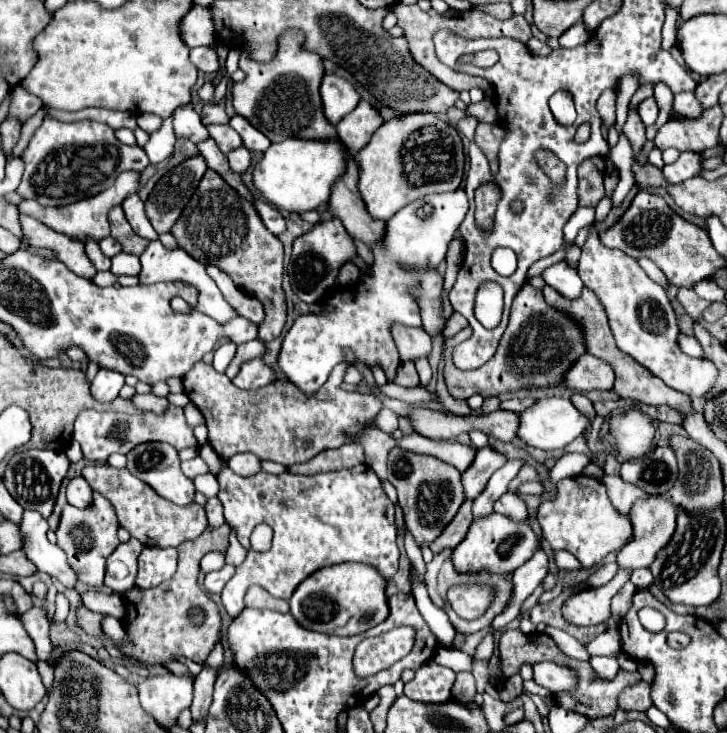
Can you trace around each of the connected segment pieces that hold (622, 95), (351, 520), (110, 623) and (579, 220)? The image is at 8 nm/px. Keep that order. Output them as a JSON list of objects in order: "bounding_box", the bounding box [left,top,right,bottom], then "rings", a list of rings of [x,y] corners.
[{"bounding_box":[616,78,636,135],"rings":[[[626,78],[620,82],[618,90],[616,90],[616,130],[619,135],[623,133],[624,122],[628,118],[628,102],[632,98],[632,94],[636,92],[636,86],[634,86],[634,78]]]},{"bounding_box":[218,464,398,618],"rings":[[[368,464],[312,476],[258,472],[248,478],[224,468],[218,474],[218,482],[218,498],[224,506],[226,524],[234,528],[236,538],[244,548],[250,548],[248,538],[260,522],[274,530],[272,548],[268,552],[250,550],[222,590],[222,604],[232,618],[244,608],[244,594],[252,584],[262,586],[274,598],[288,600],[302,580],[324,566],[362,562],[374,566],[384,580],[390,580],[396,574],[398,546],[394,504]]]},{"bounding_box":[102,616,124,640],"rings":[[[106,616],[102,626],[104,626],[104,630],[106,630],[106,634],[108,634],[110,638],[116,638],[116,640],[118,640],[118,638],[124,636],[124,628],[122,628],[122,624],[120,624],[114,616]]]},{"bounding_box":[564,206,596,242],"rings":[[[580,206],[580,208],[572,214],[570,222],[564,226],[566,242],[572,242],[572,240],[576,238],[576,234],[578,234],[578,230],[580,230],[582,226],[586,226],[586,224],[592,224],[592,222],[594,222],[594,212],[596,212],[596,208],[594,208],[594,206]]]}]

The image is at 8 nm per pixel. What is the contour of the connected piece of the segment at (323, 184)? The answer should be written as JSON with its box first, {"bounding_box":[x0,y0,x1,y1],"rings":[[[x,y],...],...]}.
{"bounding_box":[252,138,346,214],"rings":[[[286,138],[272,144],[252,170],[252,182],[268,204],[278,210],[302,214],[328,202],[330,186],[344,172],[346,154],[338,142],[332,140],[300,140]]]}

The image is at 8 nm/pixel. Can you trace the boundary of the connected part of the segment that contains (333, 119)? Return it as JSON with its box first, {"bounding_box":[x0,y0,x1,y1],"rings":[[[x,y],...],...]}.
{"bounding_box":[320,74,360,124],"rings":[[[326,74],[322,78],[322,86],[320,86],[320,96],[322,96],[322,108],[324,108],[324,116],[330,124],[338,124],[348,112],[352,112],[356,108],[356,104],[360,102],[358,92],[354,90],[354,86],[334,74]]]}

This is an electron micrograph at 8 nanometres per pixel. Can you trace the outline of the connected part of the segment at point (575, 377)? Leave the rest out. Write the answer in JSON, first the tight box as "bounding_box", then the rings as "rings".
{"bounding_box":[552,354,614,392],"rings":[[[582,354],[570,370],[562,376],[562,380],[552,390],[564,392],[590,392],[590,390],[610,390],[614,384],[614,370],[610,364],[606,364],[600,358],[594,358],[592,354]]]}

